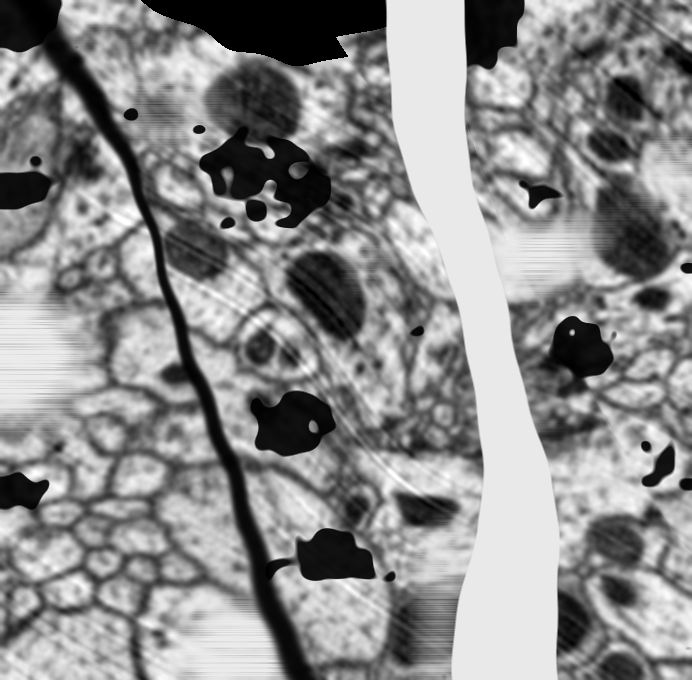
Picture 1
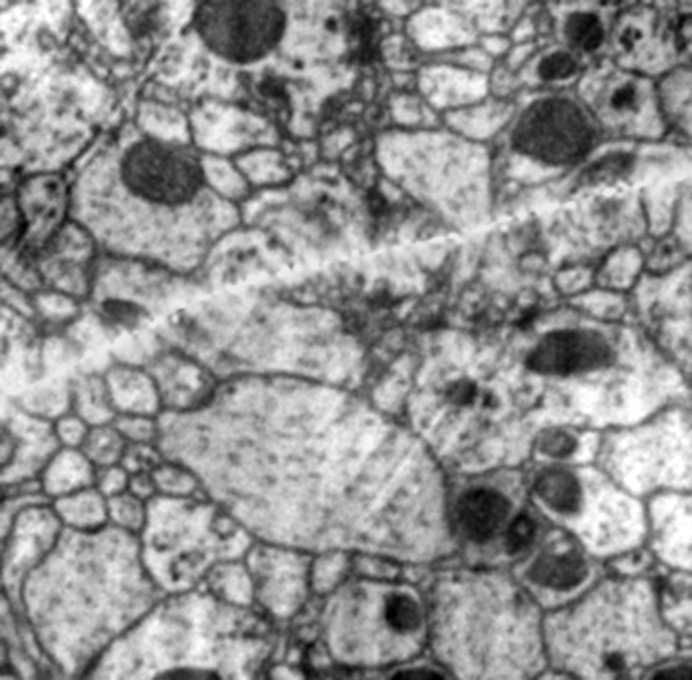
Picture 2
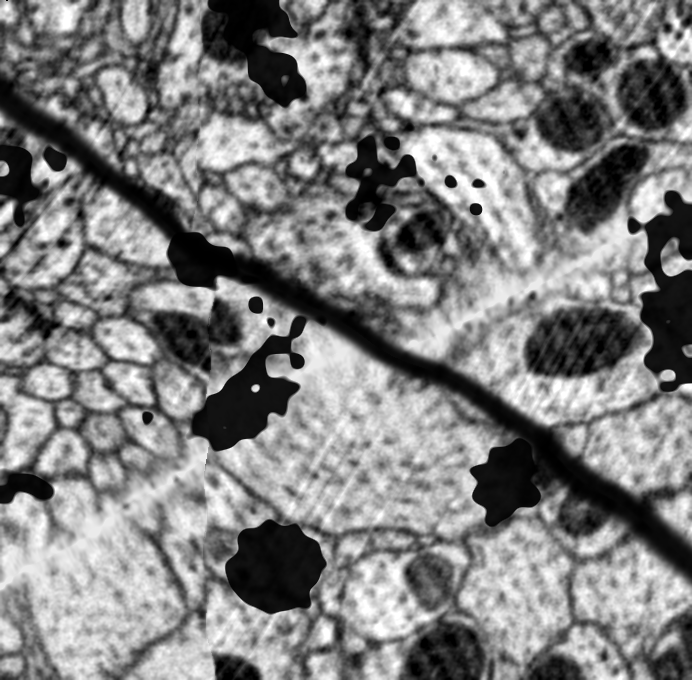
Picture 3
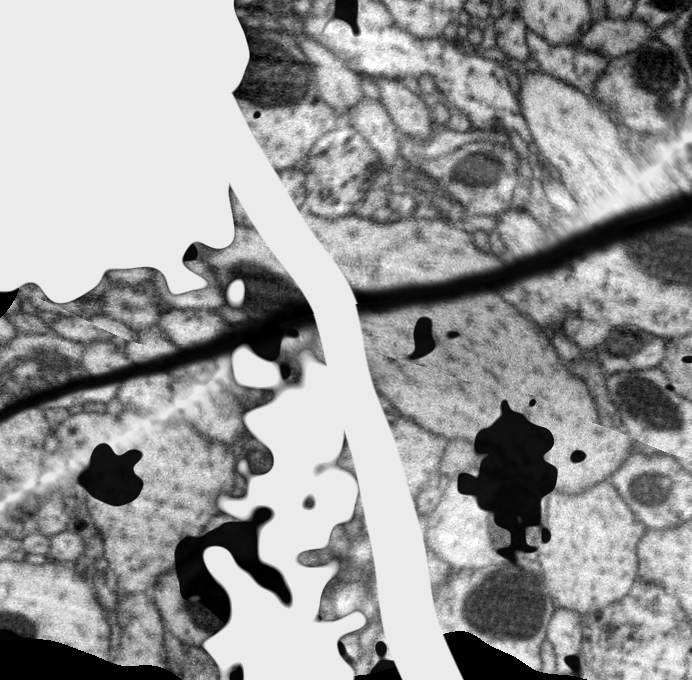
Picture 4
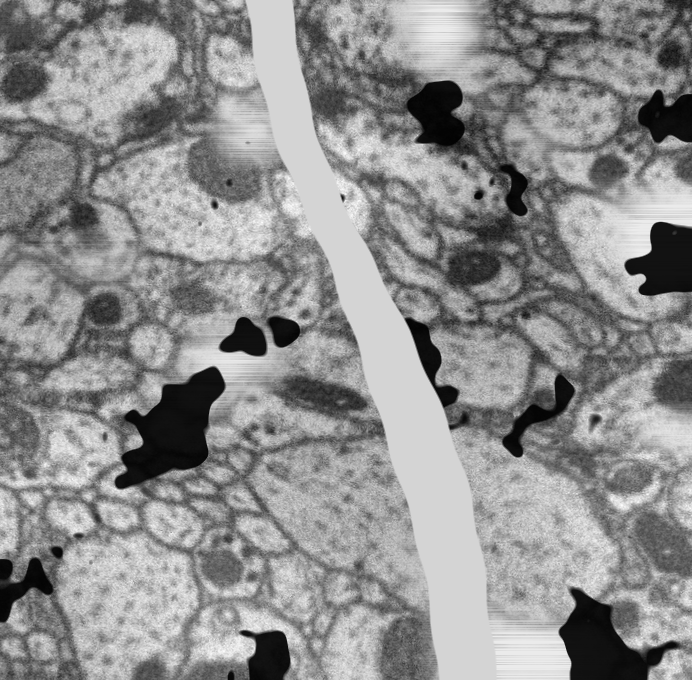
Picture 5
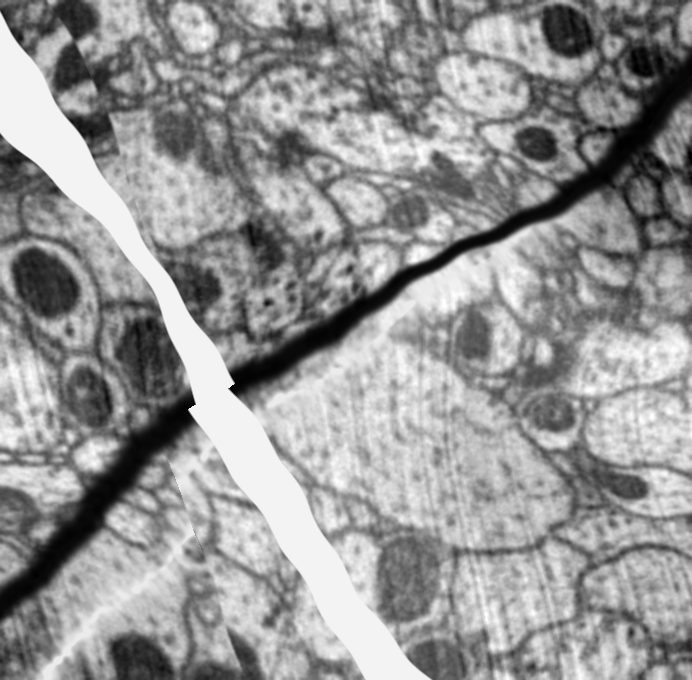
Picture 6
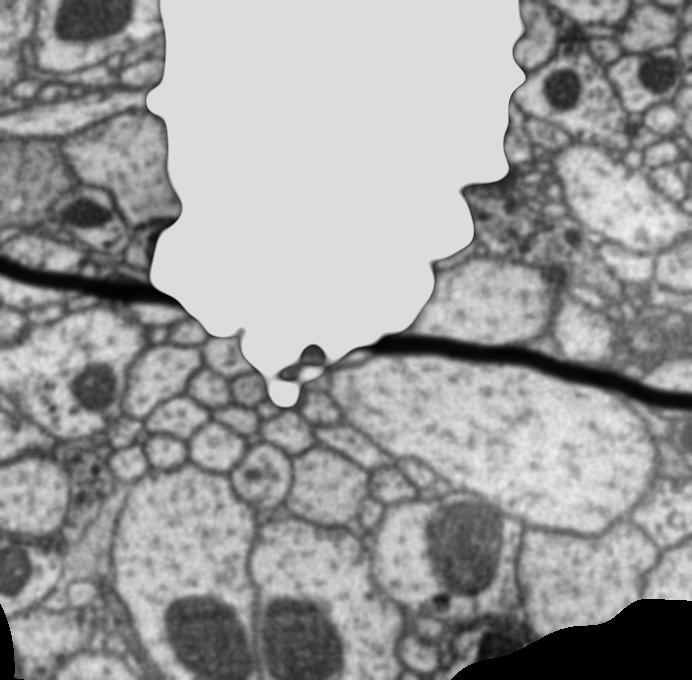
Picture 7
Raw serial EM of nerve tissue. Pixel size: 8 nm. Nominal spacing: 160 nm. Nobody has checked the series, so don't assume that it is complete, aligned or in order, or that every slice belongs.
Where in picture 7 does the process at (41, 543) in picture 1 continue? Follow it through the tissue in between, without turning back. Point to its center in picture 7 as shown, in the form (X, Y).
(181, 416)

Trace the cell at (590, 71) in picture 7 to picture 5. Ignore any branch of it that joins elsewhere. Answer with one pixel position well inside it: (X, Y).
(614, 171)

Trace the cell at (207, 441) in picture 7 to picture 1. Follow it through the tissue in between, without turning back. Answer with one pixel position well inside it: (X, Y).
(119, 594)

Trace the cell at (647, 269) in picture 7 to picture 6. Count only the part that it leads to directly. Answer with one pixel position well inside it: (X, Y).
(614, 271)

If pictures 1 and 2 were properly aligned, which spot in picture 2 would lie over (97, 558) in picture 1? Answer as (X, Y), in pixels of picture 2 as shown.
(94, 475)

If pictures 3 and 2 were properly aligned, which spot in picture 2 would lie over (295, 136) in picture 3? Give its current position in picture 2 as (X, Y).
(312, 135)

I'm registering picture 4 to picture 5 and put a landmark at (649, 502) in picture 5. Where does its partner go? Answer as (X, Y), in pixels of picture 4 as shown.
(644, 368)

